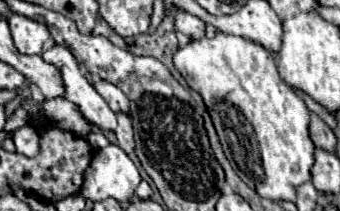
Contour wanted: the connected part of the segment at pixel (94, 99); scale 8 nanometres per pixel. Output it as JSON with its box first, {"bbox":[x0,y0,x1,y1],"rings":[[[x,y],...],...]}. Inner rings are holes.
{"bbox":[42,47,116,129],"rings":[[[52,47],[50,51],[42,53],[44,61],[58,65],[62,71],[62,79],[66,85],[66,99],[76,103],[84,117],[100,127],[100,129],[116,129],[116,113],[106,105],[106,101],[100,97],[100,93],[92,87],[92,83],[82,75],[76,59],[66,47]]]}

